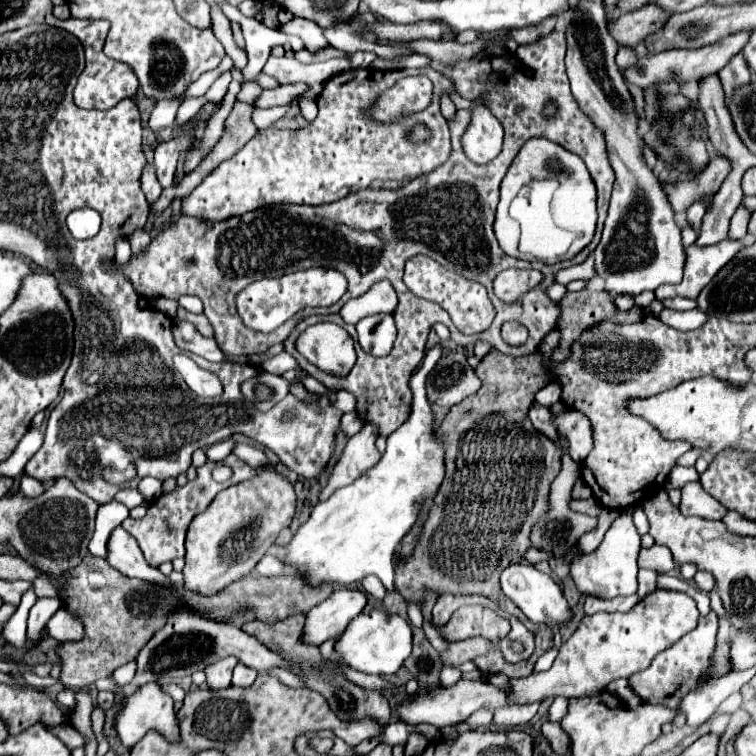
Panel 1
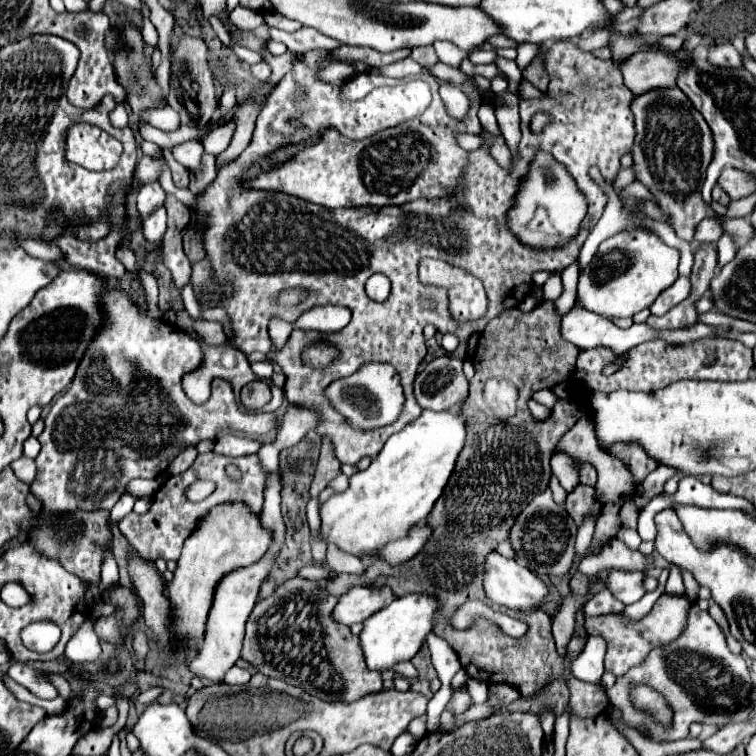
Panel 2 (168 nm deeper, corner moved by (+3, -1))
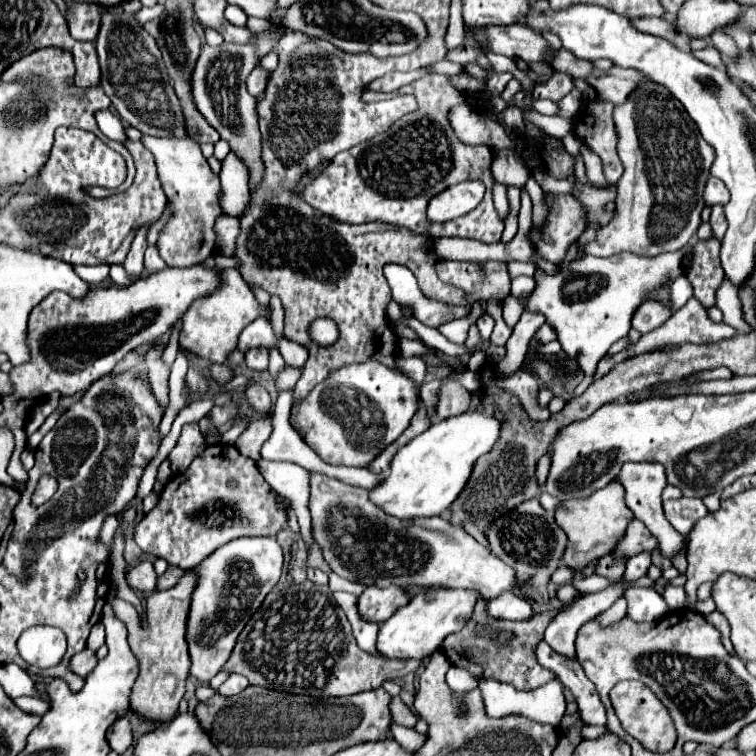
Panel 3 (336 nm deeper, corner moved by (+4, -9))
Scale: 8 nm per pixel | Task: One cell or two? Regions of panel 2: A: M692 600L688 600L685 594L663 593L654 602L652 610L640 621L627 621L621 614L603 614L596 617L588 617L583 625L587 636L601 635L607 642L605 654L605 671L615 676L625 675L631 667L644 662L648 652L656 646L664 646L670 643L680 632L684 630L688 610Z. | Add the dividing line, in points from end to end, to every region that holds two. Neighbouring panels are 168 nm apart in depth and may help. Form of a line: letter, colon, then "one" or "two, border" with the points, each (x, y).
A: one

